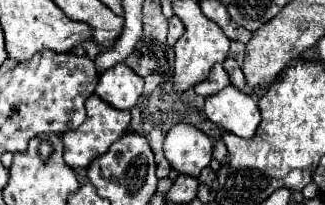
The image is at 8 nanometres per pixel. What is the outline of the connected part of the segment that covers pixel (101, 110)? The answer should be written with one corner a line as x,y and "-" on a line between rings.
91,95
87,99
85,109
87,109
87,117
85,117
83,125
79,125
79,129
75,129
71,133
63,133
63,137
61,137
63,139
63,145
65,145
65,153
63,153
65,163
69,167
73,167
73,169
87,169
89,163
97,155
105,153
109,149
109,145
113,141
117,141
125,133
125,129
129,125
129,119
131,119
129,111
119,111
119,109
107,105
103,99
99,99
95,95

